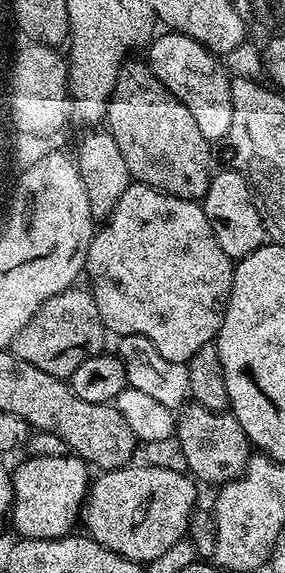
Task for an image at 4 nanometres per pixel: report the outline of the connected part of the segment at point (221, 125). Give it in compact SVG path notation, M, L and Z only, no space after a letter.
M167 30L162 34L156 35L146 49L147 64L160 82L184 104L190 114L193 114L194 121L205 138L210 142L222 141L229 130L229 122L233 122L232 77L227 76L226 70L219 65L220 57L210 52L201 42L180 32Z

